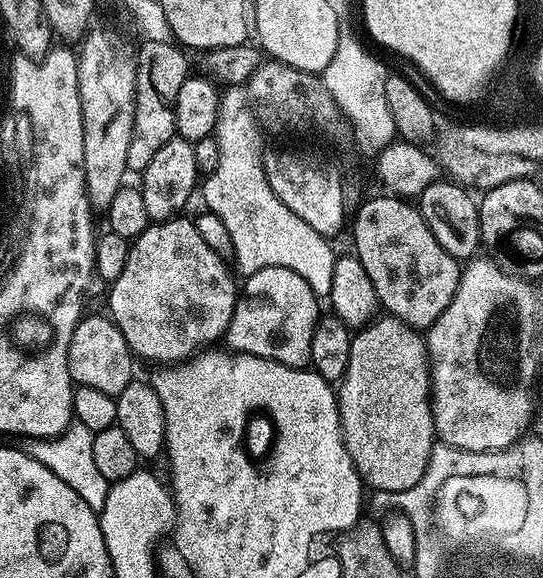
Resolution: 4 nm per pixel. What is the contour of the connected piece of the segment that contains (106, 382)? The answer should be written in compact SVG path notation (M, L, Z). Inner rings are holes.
M85 314L81 316L78 326L74 326L74 338L70 338L68 351L70 378L73 385L91 386L117 397L134 379L134 373L132 373L134 357L126 338L122 338L122 330L118 330L111 315L103 315Z

